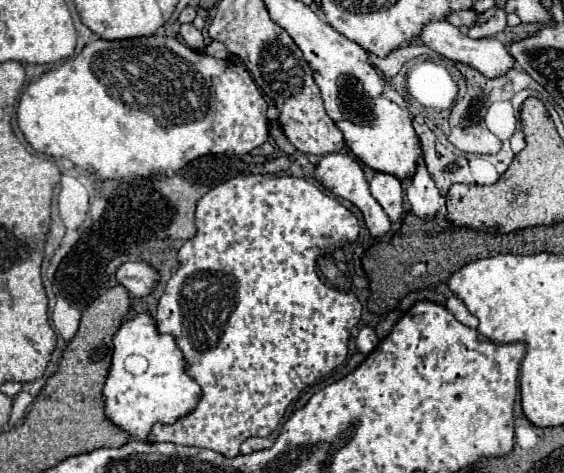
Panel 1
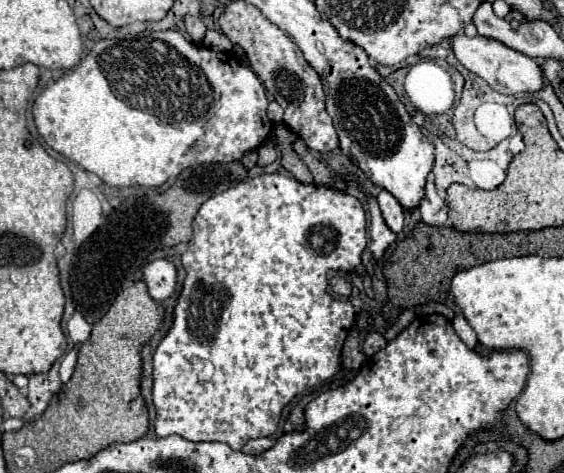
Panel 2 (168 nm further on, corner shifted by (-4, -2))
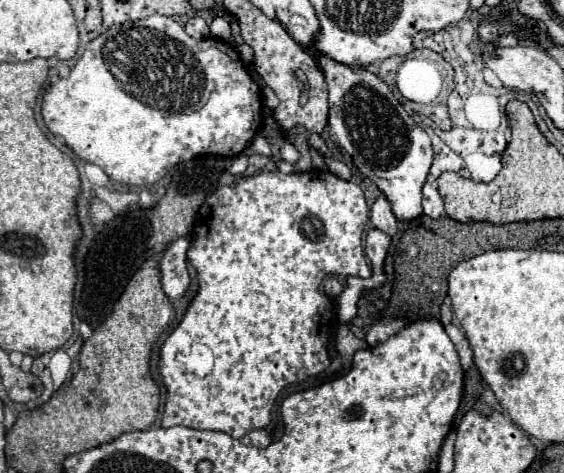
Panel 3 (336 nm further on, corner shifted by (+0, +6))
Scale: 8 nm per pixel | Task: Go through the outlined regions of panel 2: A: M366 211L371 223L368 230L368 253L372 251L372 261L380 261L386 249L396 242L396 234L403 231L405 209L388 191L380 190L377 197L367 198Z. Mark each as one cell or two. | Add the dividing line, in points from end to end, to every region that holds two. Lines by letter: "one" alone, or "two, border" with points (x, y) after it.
A: two, border (375, 197), (381, 217), (395, 234)

